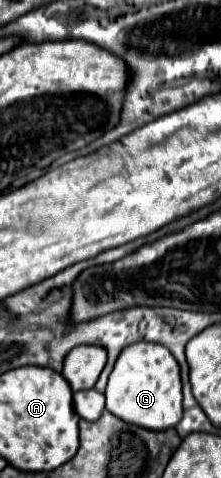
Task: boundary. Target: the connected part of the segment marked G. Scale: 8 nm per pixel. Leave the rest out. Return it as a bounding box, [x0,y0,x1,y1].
[106,342,182,430]

